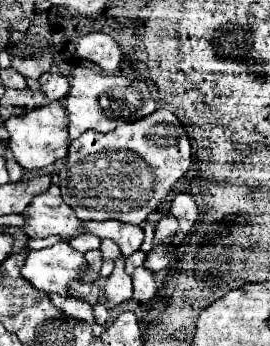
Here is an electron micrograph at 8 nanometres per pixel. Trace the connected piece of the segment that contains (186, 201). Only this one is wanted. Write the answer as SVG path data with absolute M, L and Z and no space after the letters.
M177 194L171 202L169 212L171 212L171 216L175 216L179 220L179 230L175 234L187 234L199 216L197 204L191 194Z

